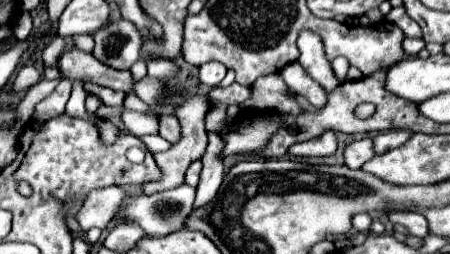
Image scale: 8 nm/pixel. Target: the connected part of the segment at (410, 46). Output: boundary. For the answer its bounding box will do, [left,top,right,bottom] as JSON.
[402,38,426,56]

